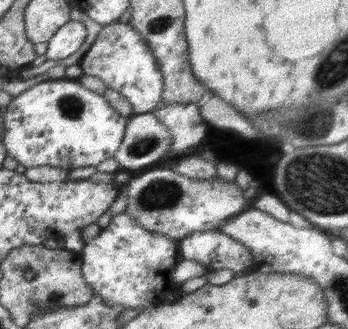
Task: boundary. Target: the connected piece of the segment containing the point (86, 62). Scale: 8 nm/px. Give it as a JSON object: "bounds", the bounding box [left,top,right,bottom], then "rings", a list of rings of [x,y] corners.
{"bounds":[80,23,163,115],"rings":[[[127,23],[103,25],[95,42],[80,60],[83,75],[96,76],[103,80],[108,89],[119,92],[132,106],[135,115],[154,112],[161,102],[163,76],[151,50],[140,35]]]}

